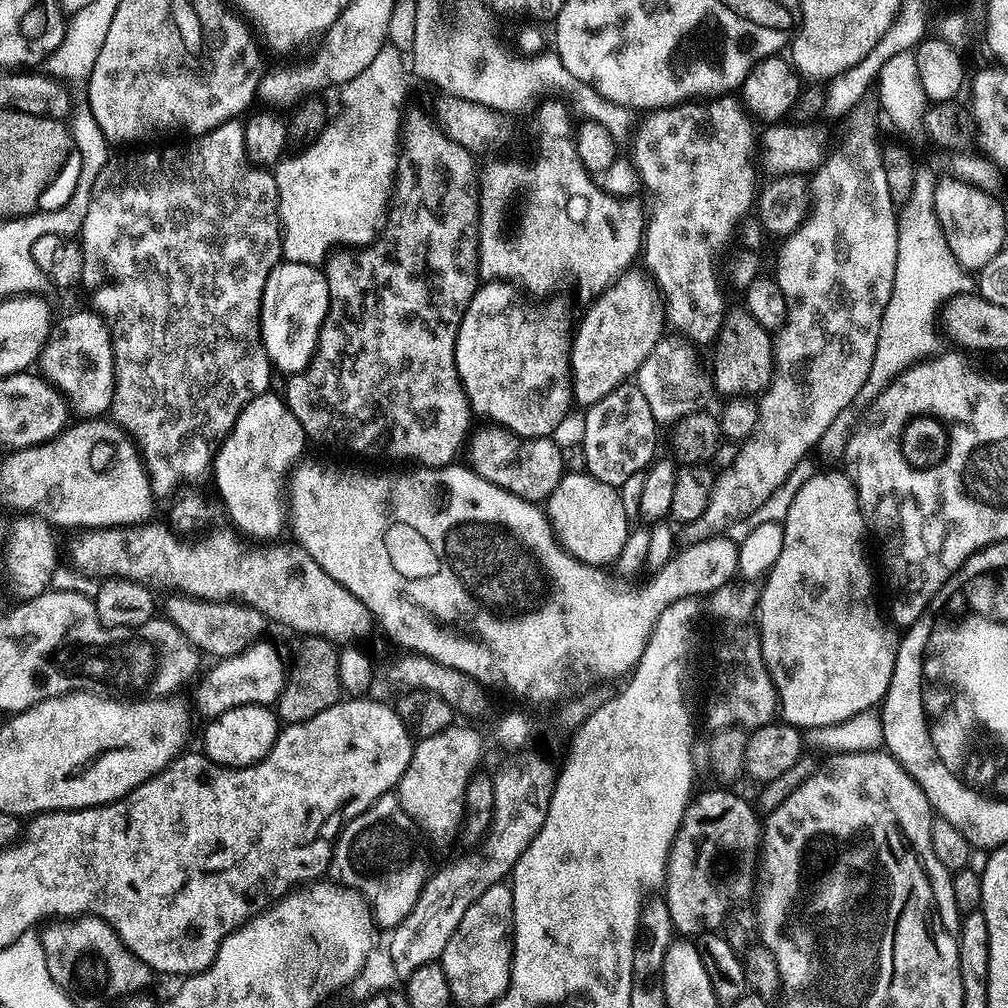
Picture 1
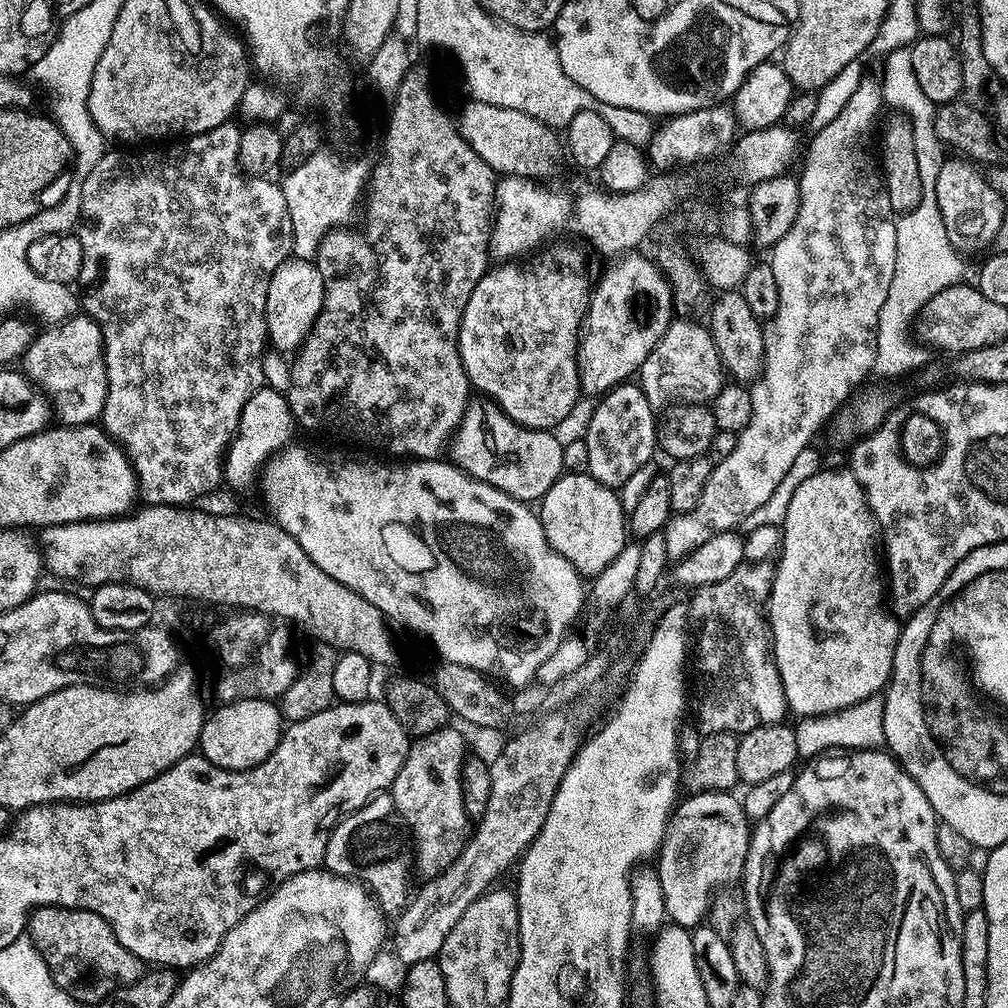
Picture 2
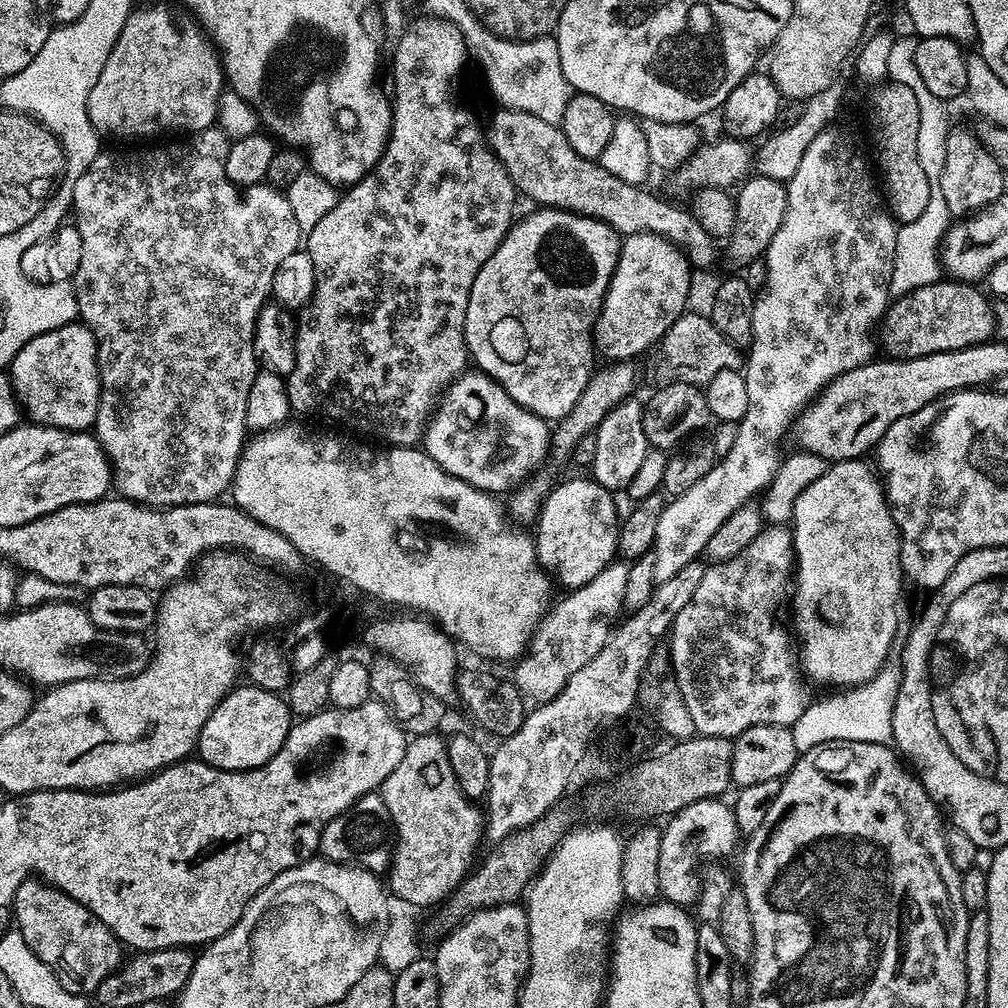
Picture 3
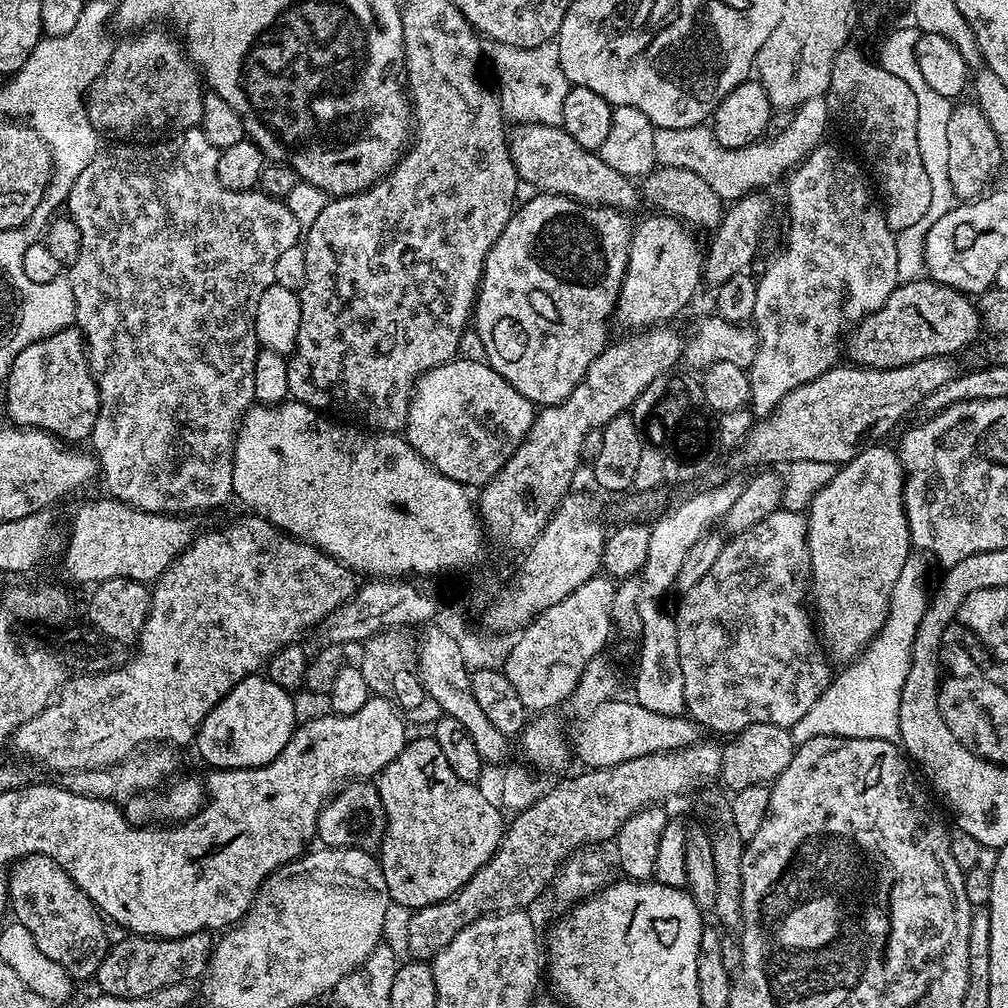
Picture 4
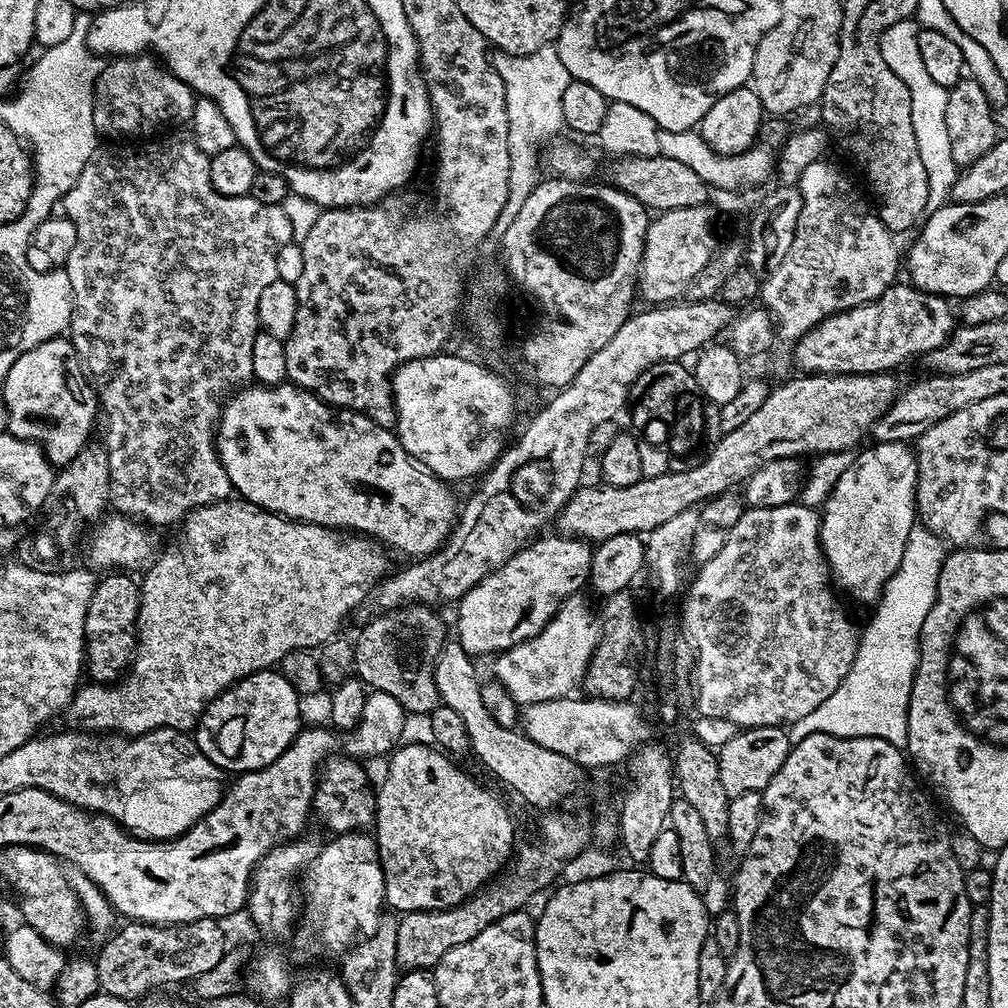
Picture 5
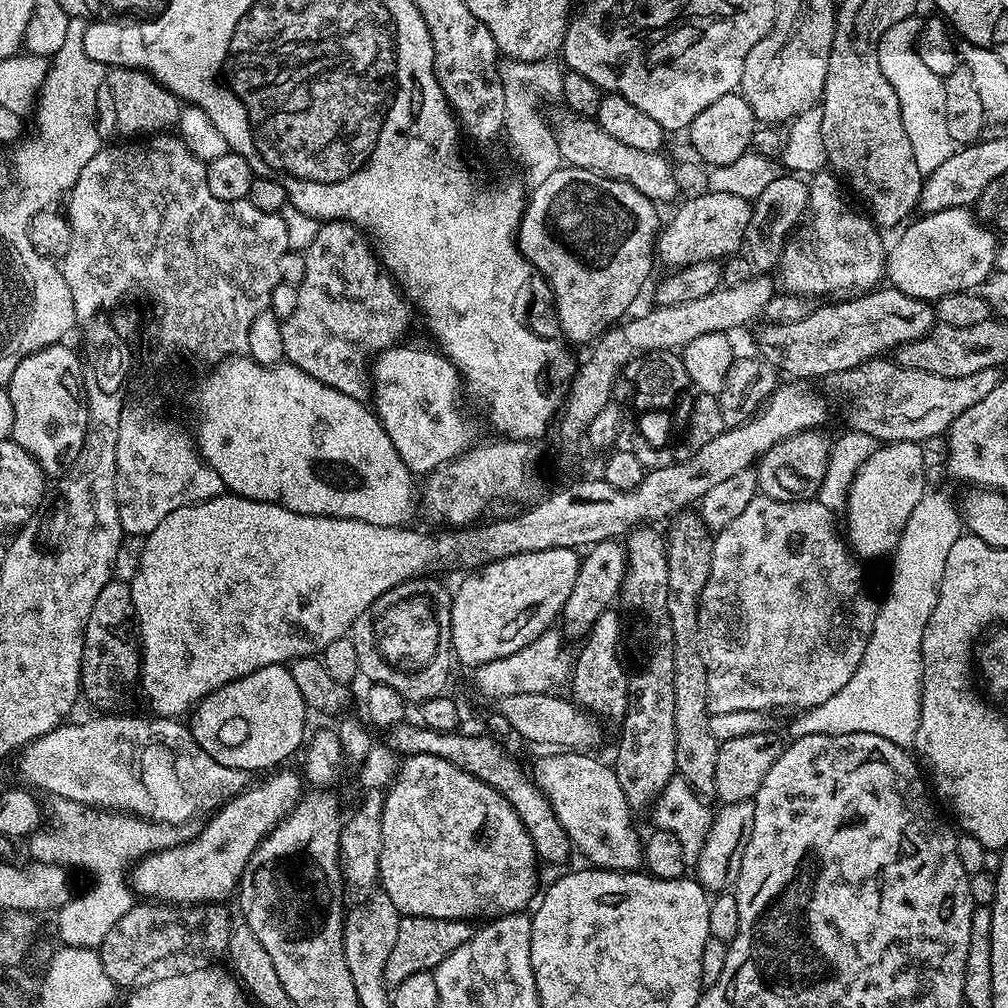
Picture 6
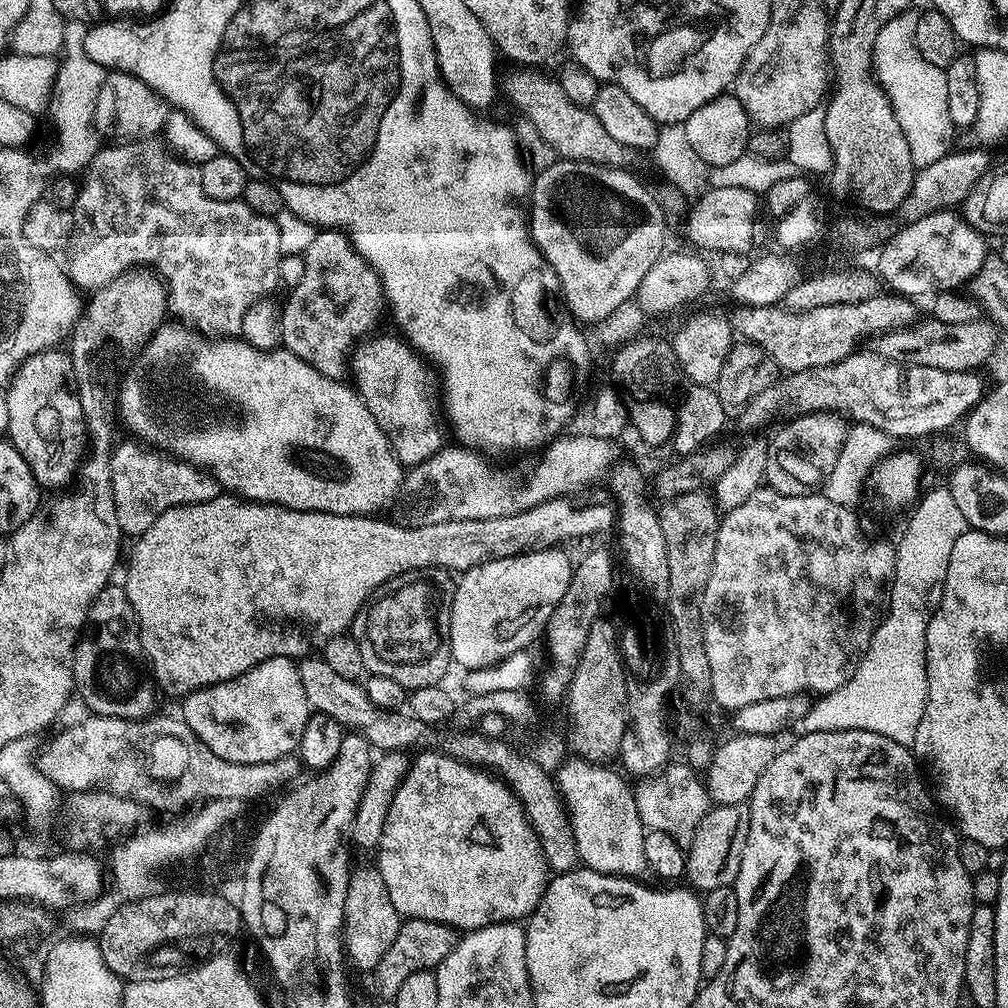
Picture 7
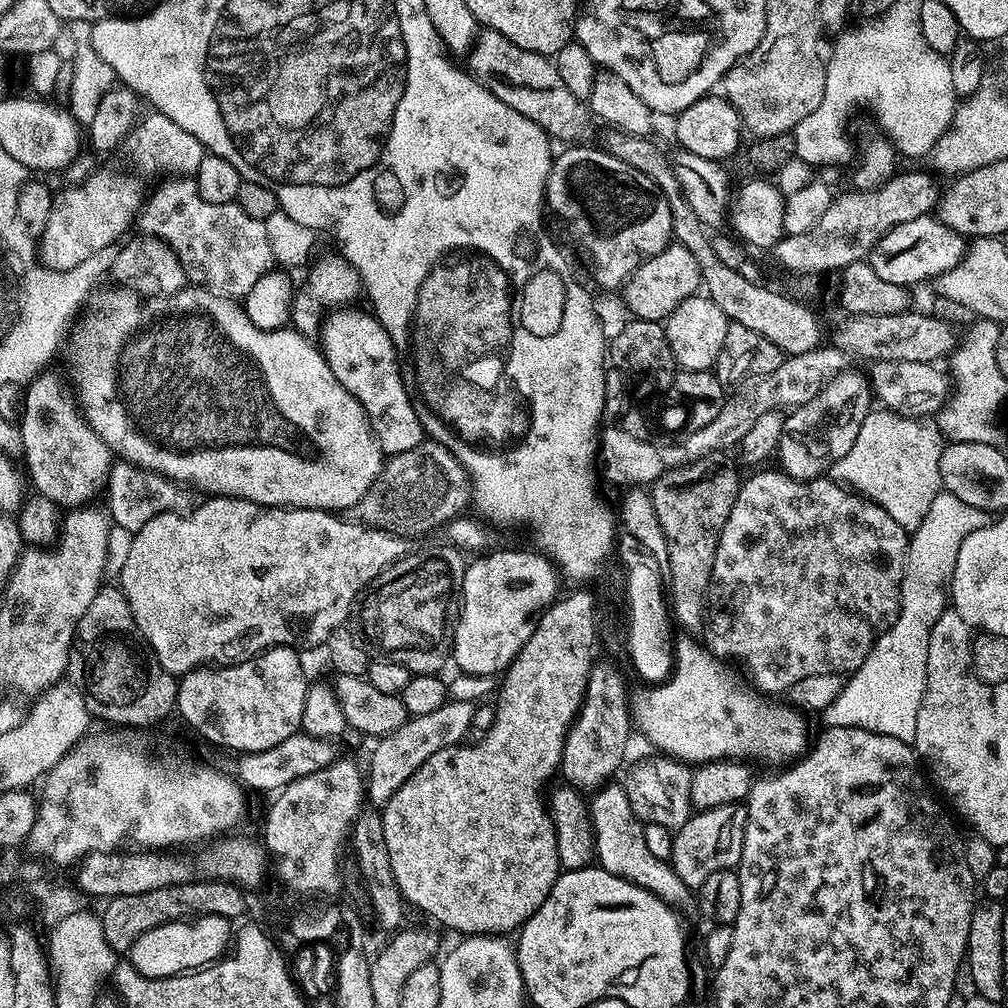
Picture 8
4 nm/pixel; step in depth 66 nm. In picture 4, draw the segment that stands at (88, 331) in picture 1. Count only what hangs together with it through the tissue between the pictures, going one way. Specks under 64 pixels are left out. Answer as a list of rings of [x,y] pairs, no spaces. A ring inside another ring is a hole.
[[[76,330],[50,334],[22,350],[10,366],[6,377],[8,383],[8,416],[13,425],[21,428],[36,428],[56,437],[61,442],[87,441],[94,430],[94,422],[100,405],[96,379],[88,368],[88,353],[83,335]]]

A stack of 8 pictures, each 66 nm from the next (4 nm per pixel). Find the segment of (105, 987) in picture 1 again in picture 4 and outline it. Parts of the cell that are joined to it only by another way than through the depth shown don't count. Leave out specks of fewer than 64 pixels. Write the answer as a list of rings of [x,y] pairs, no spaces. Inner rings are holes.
[[[21,856],[8,869],[8,902],[10,912],[16,915],[15,923],[26,926],[34,946],[46,958],[58,962],[73,981],[91,981],[95,977],[110,947],[104,933],[105,921],[92,899],[56,863],[45,856]]]

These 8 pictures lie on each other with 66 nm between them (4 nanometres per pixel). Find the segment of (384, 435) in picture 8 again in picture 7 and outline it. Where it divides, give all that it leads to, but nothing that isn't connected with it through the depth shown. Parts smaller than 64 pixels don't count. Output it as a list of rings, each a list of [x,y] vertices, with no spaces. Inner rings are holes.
[[[399,335],[375,336],[361,339],[351,349],[351,383],[362,402],[366,402],[366,410],[374,414],[374,422],[386,434],[388,445],[401,465],[421,464],[442,446],[440,428],[428,401],[428,384],[424,381],[425,361]]]

